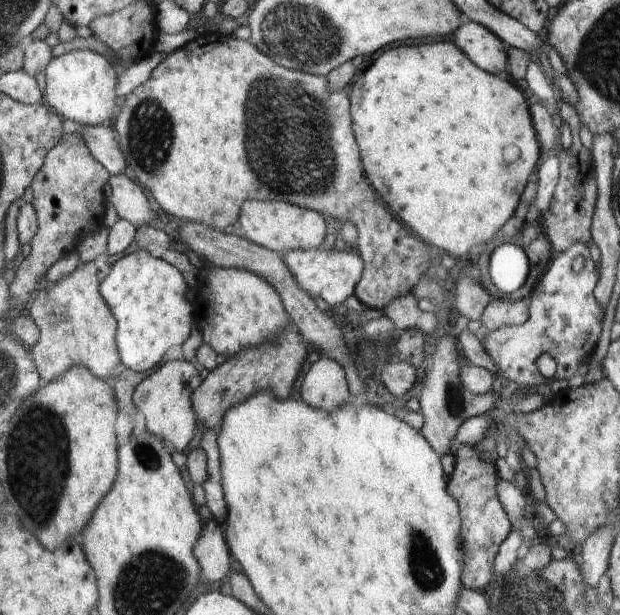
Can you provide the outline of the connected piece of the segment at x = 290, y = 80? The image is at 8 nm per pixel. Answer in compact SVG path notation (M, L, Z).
M204 33L167 54L147 82L124 96L125 104L110 126L129 174L151 192L165 218L172 216L224 231L240 218L239 210L245 200L283 200L317 210L334 225L353 222L358 232L356 248L366 260L366 270L355 297L365 308L382 310L391 300L413 291L423 268L433 260L433 252L389 214L381 195L363 176L364 167L351 132L346 89L331 92L327 78L287 70L263 56L253 43L240 40L234 34Z

